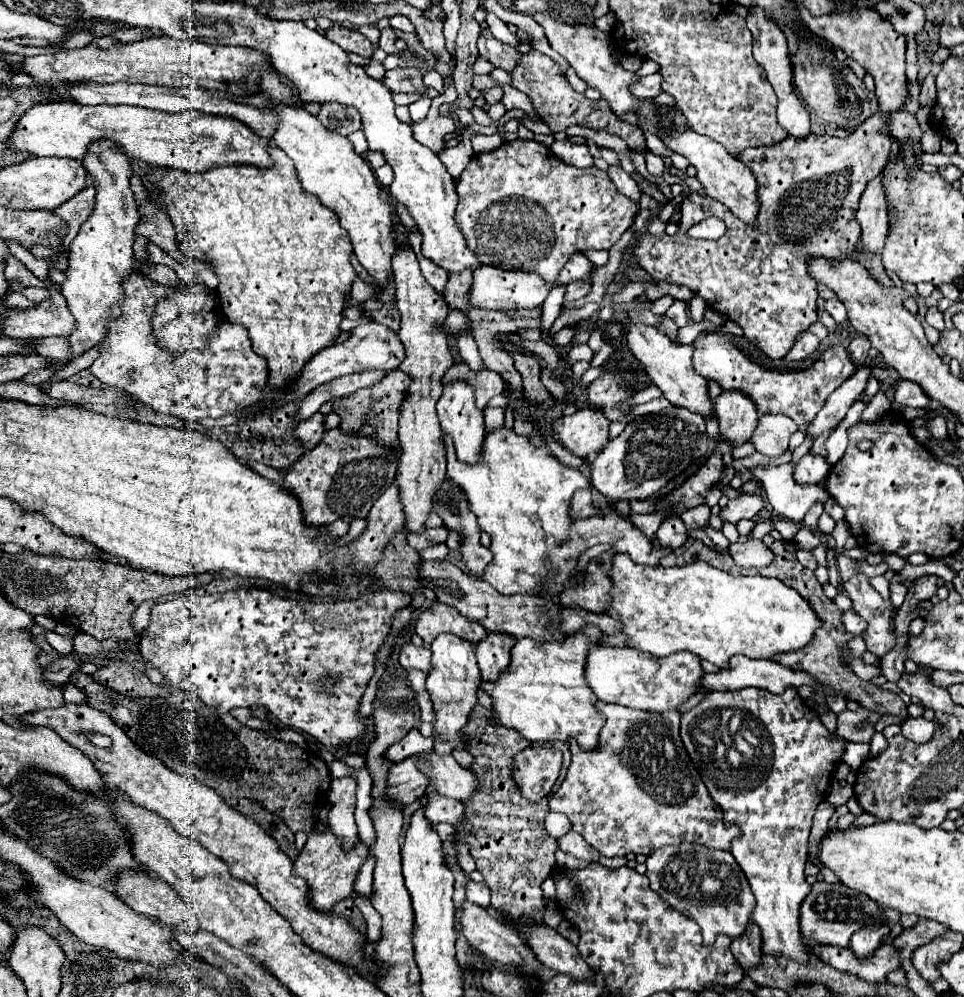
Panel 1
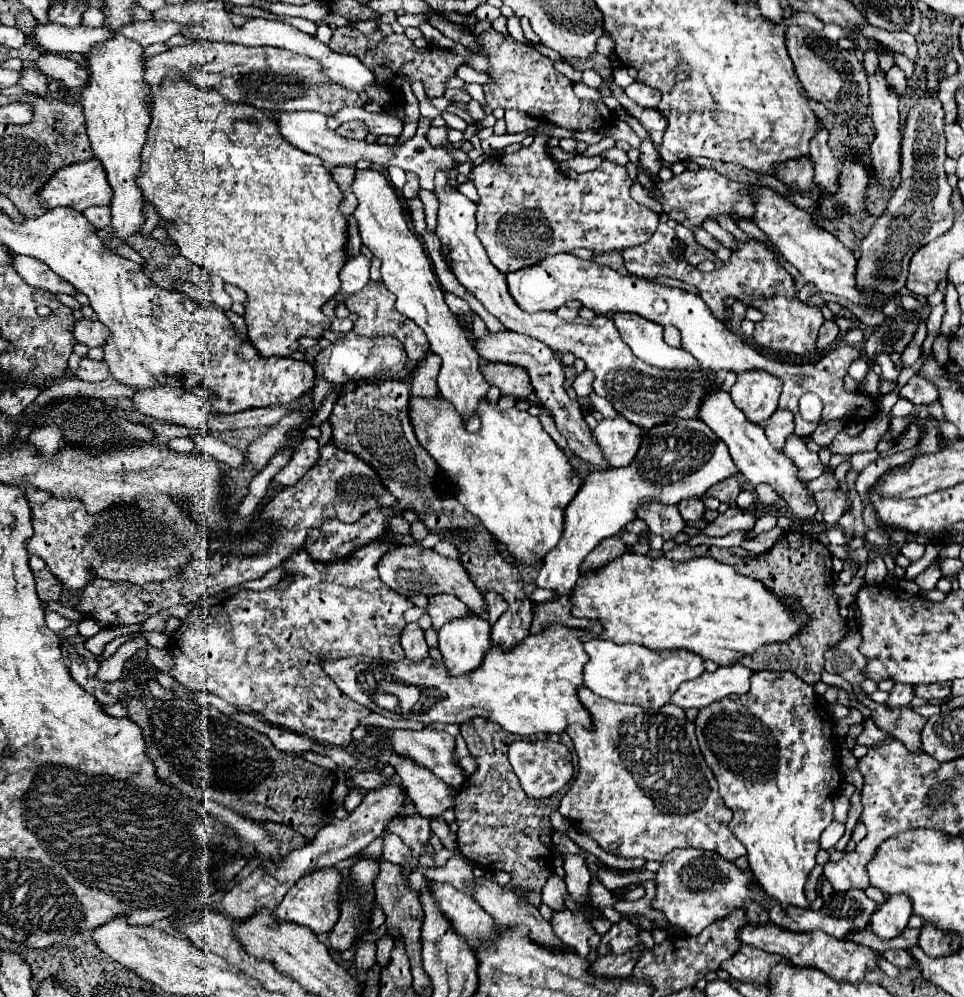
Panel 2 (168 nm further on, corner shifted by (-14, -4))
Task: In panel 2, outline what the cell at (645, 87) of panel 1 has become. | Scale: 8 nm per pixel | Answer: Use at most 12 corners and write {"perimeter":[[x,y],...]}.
{"perimeter":[[632,83],[624,91],[642,107],[656,107],[660,91],[644,83]]}

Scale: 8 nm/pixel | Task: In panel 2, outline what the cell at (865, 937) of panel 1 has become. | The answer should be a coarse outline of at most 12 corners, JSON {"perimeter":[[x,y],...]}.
{"perimeter":[[886,897],[872,913],[872,931],[892,939],[912,915],[908,897]]}

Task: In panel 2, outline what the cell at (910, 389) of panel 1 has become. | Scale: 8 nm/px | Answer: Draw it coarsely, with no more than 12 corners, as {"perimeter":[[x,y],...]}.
{"perimeter":[[914,375],[898,395],[914,405],[938,399],[936,385]]}

